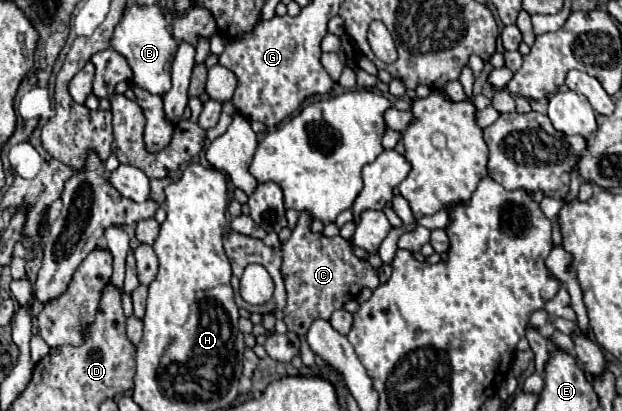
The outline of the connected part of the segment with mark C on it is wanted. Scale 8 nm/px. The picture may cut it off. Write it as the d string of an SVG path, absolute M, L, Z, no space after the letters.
M308 213L300 215L290 239L282 245L282 279L288 293L284 323L288 331L298 335L306 335L316 319L328 321L336 309L342 309L346 301L356 299L364 287L376 289L380 285L370 263L360 261L352 253L350 241L342 239L340 235L328 239L322 233L312 233Z

